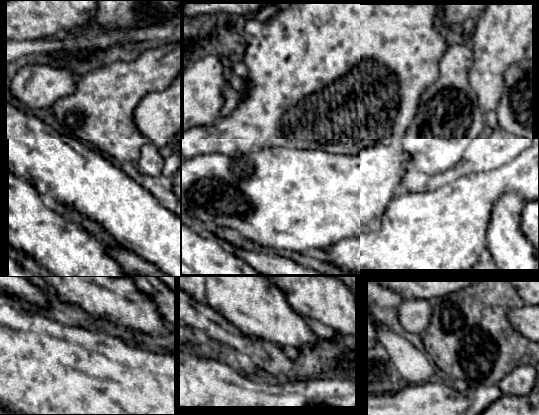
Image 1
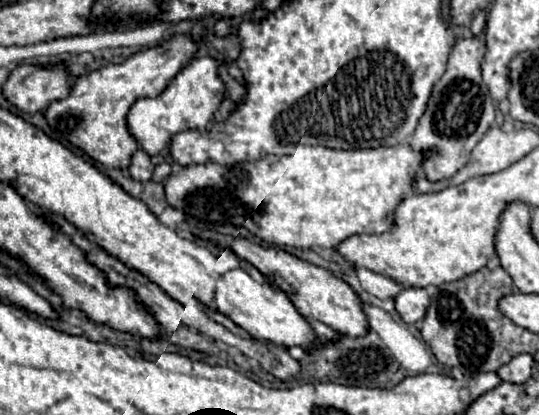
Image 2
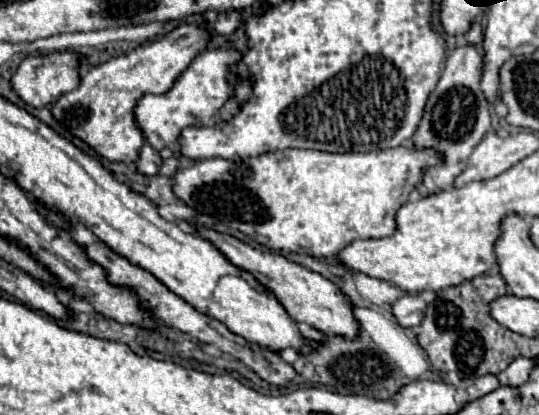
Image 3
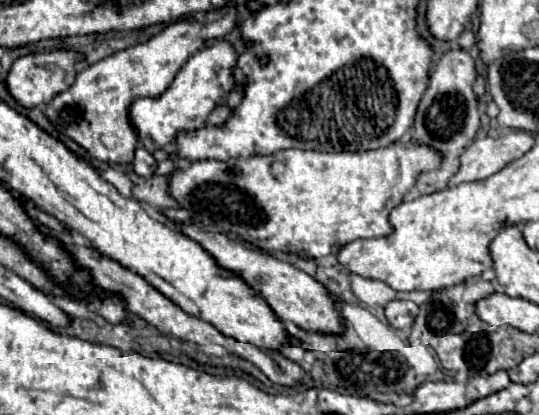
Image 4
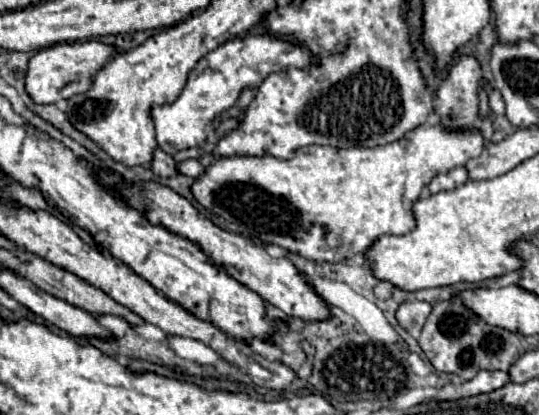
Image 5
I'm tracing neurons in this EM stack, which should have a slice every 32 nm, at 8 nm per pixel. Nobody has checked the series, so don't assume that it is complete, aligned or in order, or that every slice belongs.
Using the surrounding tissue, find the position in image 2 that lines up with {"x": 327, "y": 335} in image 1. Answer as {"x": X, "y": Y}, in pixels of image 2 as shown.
{"x": 336, "y": 338}

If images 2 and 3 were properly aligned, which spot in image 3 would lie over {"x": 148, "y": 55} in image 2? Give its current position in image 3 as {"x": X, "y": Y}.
{"x": 152, "y": 49}

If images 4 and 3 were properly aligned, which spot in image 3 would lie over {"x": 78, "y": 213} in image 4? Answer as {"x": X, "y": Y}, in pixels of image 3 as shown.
{"x": 87, "y": 212}

